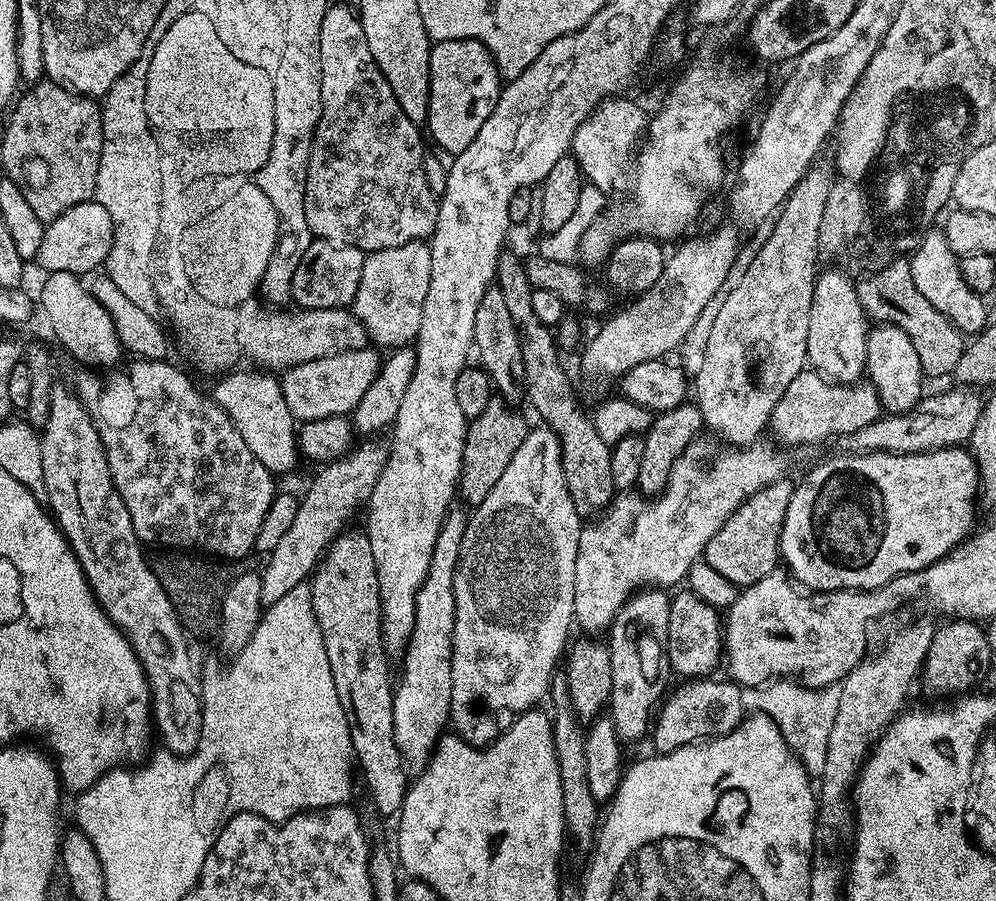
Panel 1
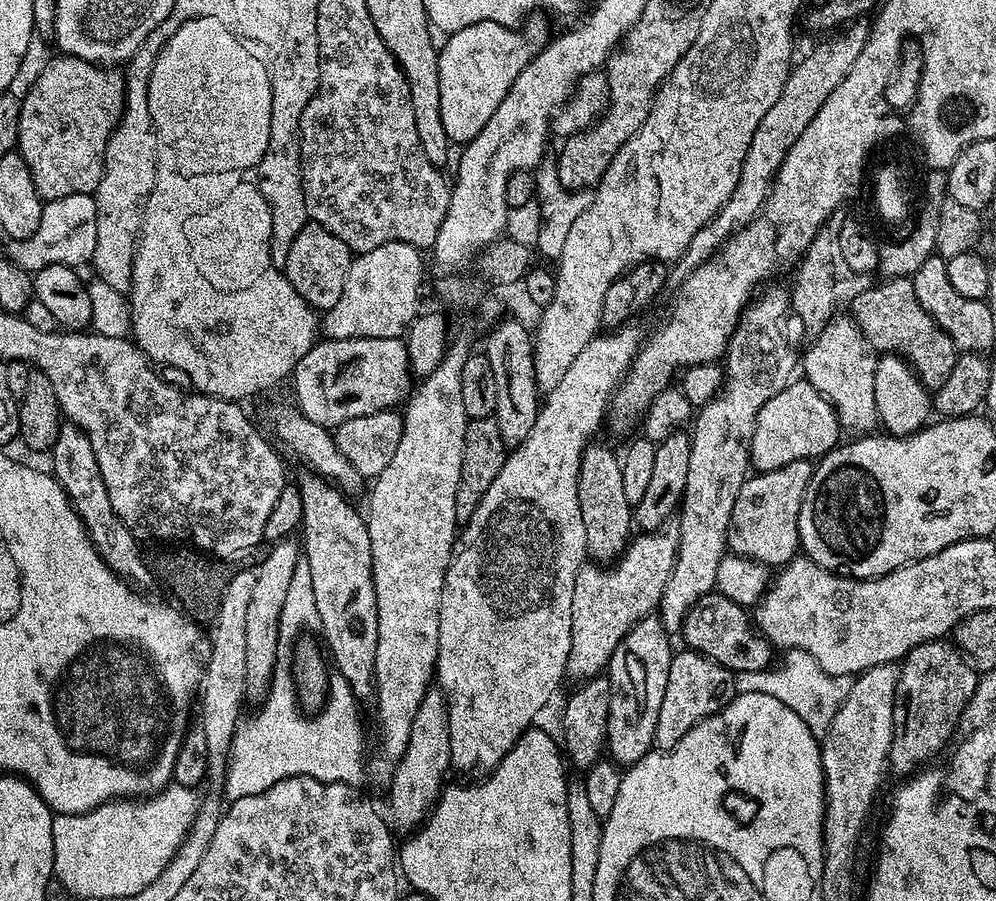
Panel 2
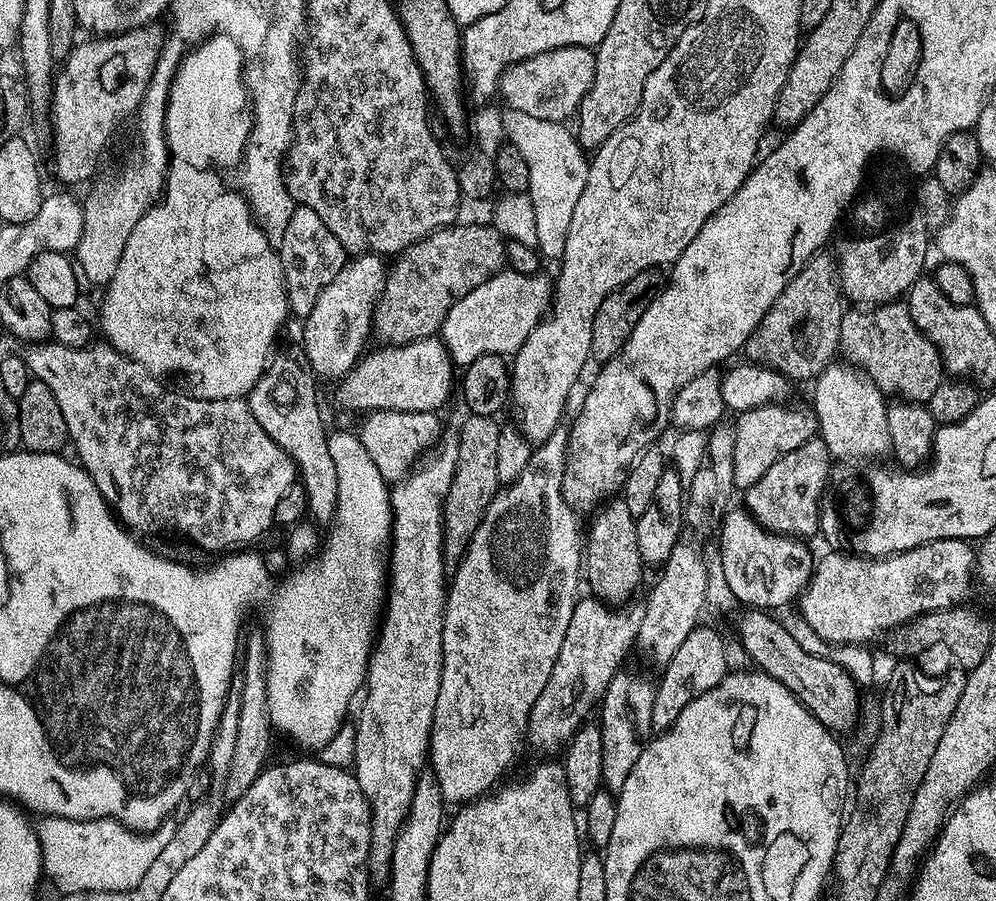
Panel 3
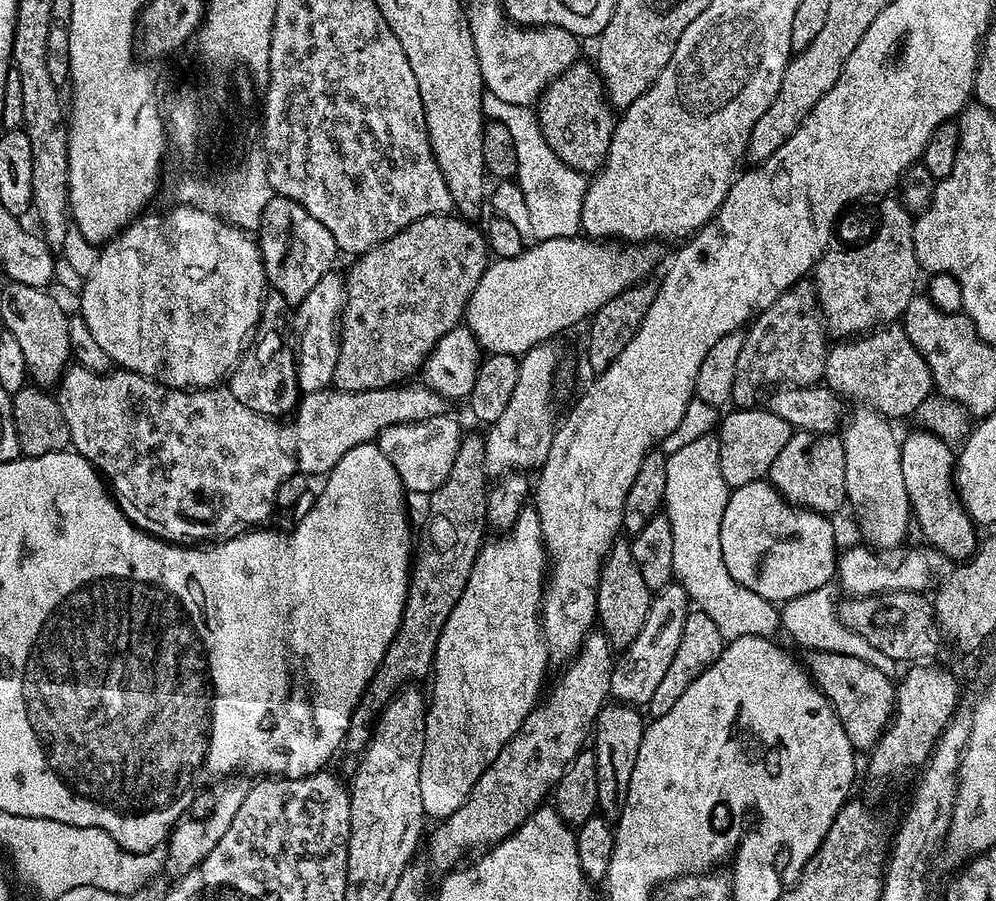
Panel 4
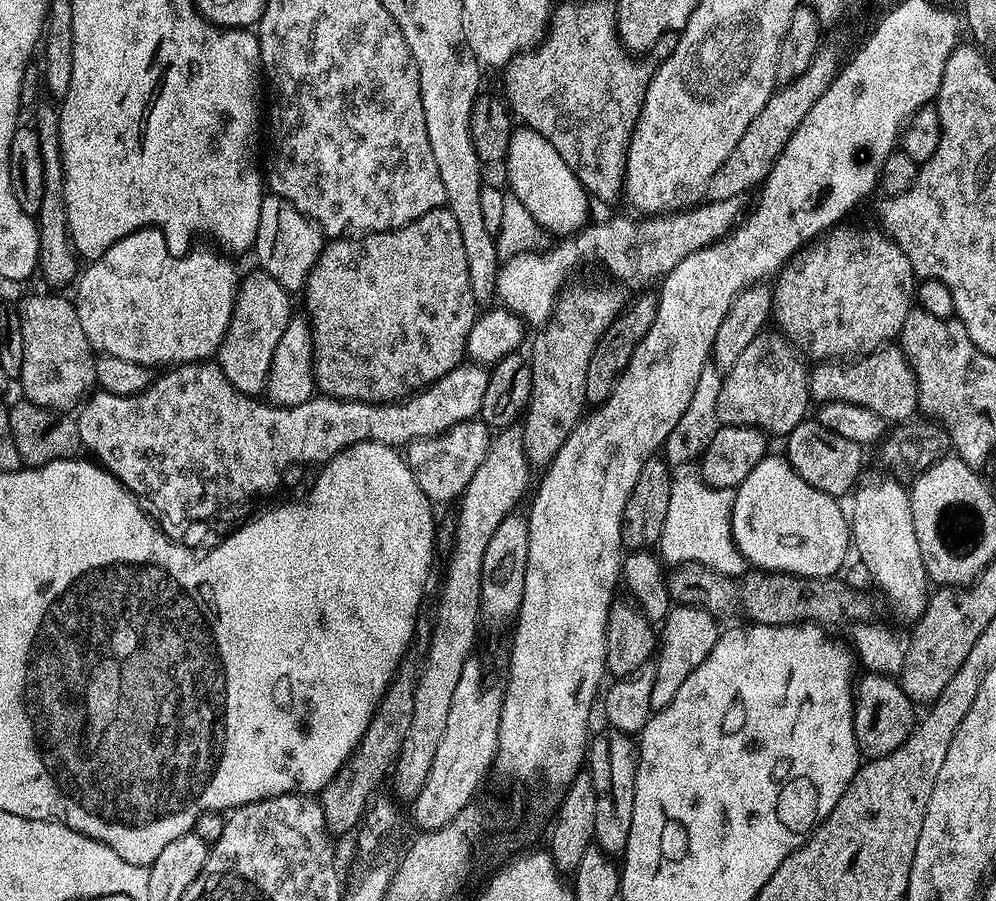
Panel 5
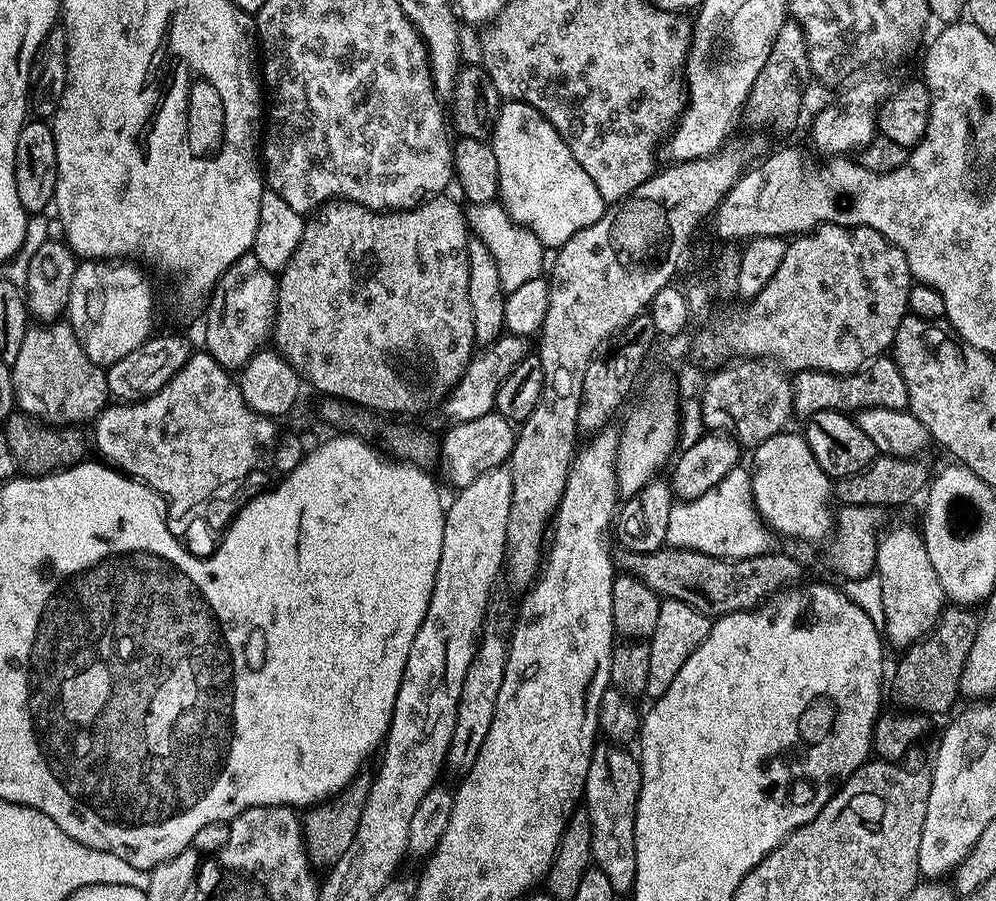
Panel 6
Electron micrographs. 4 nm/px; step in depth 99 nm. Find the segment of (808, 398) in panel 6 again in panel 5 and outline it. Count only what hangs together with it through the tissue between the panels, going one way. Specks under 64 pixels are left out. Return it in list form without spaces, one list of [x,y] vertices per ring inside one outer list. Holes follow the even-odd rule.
[[[881,346],[851,362],[813,363],[808,374],[808,395],[817,405],[854,402],[866,406],[885,422],[911,421],[920,407],[916,375],[899,346]]]

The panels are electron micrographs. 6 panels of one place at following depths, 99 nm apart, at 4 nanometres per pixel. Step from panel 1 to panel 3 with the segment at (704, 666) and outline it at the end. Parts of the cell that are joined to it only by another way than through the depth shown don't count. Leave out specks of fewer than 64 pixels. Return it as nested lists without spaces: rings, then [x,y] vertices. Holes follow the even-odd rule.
[[[749,608],[745,609],[744,612],[738,620],[736,630],[740,634],[745,652],[755,663],[753,665],[759,671],[770,674],[776,681],[782,682],[788,690],[800,697],[801,702],[812,711],[812,716],[818,718],[818,722],[822,722],[822,726],[829,728],[832,733],[841,734],[840,732],[850,731],[860,720],[860,693],[862,692],[854,677],[842,666],[836,665],[826,657],[815,656],[802,650],[802,647],[798,646],[798,643],[788,632],[785,623],[772,618],[771,613],[763,609]]]

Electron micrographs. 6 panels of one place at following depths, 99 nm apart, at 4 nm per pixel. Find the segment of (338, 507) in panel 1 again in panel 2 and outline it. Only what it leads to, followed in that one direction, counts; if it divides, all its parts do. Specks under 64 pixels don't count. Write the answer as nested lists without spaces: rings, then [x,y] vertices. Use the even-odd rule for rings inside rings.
[[[287,538],[273,543],[268,548],[268,557],[254,568],[256,577],[246,613],[246,697],[249,701],[263,701],[278,667],[276,651],[282,648],[282,605],[286,603],[286,590],[290,590],[290,578],[294,578],[294,566],[302,559],[301,545],[294,540]]]

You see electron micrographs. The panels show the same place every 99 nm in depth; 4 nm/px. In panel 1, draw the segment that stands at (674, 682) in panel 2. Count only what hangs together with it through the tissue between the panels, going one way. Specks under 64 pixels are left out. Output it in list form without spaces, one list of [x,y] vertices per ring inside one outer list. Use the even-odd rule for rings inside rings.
[[[728,678],[716,679],[689,679],[663,701],[650,728],[650,741],[657,753],[673,752],[687,744],[699,744],[701,740],[711,740],[713,736],[725,736],[738,727],[746,715],[741,703],[741,685]]]

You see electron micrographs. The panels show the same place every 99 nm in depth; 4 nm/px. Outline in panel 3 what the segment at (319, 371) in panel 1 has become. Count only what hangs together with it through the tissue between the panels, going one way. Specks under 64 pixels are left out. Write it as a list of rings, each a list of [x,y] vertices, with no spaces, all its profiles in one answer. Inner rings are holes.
[[[429,338],[427,340],[415,340],[409,344],[389,344],[387,346],[376,346],[376,349],[365,351],[361,355],[360,359],[356,361],[356,365],[353,366],[349,372],[344,376],[341,376],[336,388],[336,404],[340,408],[345,408],[348,412],[360,412],[359,414],[367,414],[370,412],[434,412],[439,413],[440,407],[448,400],[448,395],[452,392],[452,371],[454,371],[454,365],[451,360],[448,359],[448,351],[444,349],[444,341],[439,338]]]

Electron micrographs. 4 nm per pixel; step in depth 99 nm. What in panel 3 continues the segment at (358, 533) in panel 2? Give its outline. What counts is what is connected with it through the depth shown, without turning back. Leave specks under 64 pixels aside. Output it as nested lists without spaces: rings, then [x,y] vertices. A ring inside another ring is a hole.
[[[273,359],[254,382],[246,399],[250,414],[254,414],[254,422],[266,430],[269,438],[295,464],[298,482],[305,490],[307,515],[317,525],[324,526],[336,515],[338,470],[334,470],[334,458],[330,458],[326,427],[320,417],[320,404],[316,401],[315,383],[317,381],[307,367],[299,368],[292,360]]]

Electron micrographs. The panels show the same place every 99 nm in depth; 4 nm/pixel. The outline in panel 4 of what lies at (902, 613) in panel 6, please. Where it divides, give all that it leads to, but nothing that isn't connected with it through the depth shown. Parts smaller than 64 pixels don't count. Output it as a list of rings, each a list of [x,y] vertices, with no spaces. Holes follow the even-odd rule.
[[[856,406],[842,424],[846,450],[846,500],[860,519],[860,532],[876,550],[896,550],[908,536],[910,505],[902,479],[901,441],[887,416],[867,406]]]

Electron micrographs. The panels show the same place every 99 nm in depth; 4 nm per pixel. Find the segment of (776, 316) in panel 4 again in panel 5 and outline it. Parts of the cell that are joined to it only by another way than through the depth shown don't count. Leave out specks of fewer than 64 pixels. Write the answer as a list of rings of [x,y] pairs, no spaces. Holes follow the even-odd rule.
[[[779,330],[759,332],[754,342],[750,342],[750,346],[746,346],[744,353],[738,357],[738,362],[734,362],[734,366],[723,373],[717,404],[717,416],[721,425],[754,427],[769,437],[787,438],[794,430],[794,426],[801,424],[809,415],[808,374],[810,368],[807,363],[804,365],[803,359],[805,360],[805,357],[800,349],[783,332]]]

